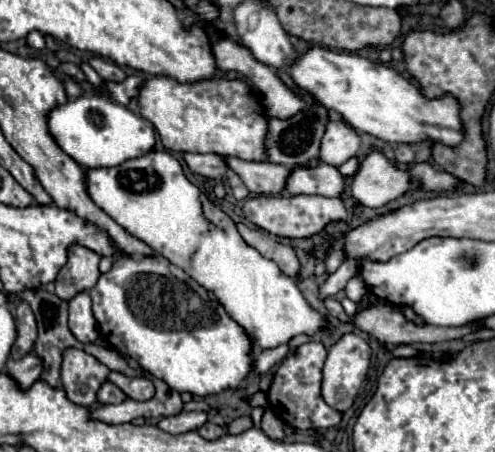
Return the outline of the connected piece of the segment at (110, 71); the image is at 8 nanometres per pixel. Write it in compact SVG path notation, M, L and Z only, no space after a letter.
M91 56L91 58L89 58L89 64L91 64L91 68L93 68L93 70L103 78L103 80L121 82L121 80L125 78L125 72L123 72L117 64L107 62L107 60L99 58L99 56Z

